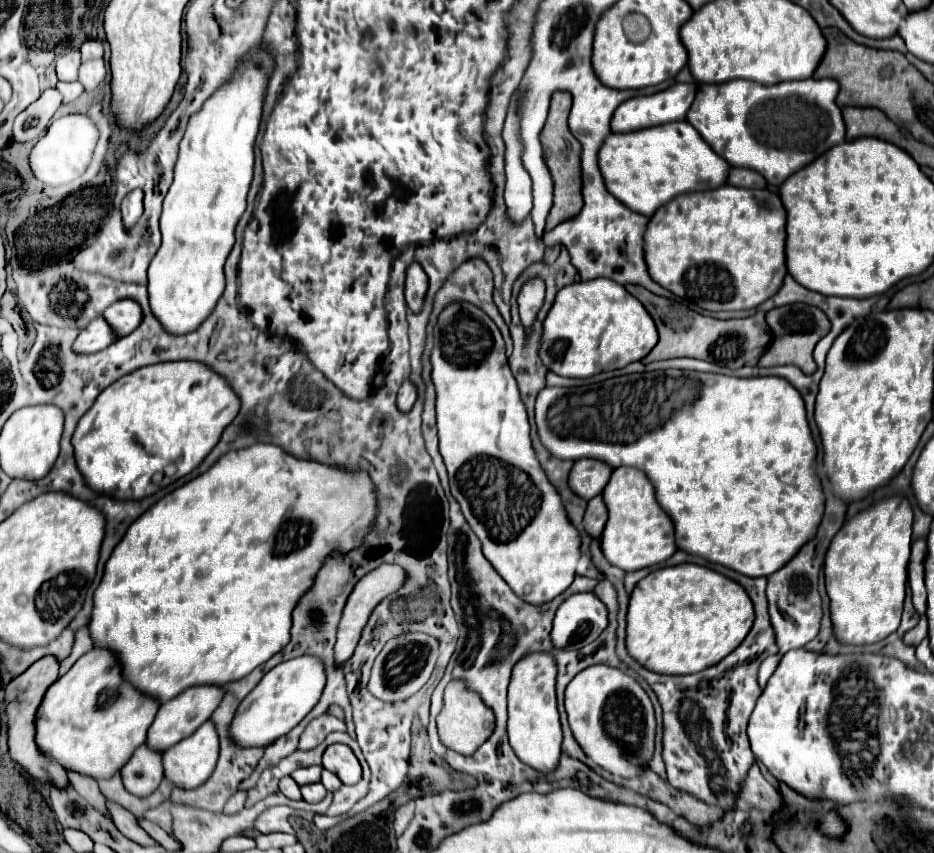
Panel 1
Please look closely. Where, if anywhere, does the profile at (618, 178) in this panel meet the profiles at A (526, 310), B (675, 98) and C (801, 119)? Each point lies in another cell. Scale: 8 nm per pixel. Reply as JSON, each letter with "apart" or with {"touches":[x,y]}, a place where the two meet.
{"A":"apart","B":{"touches":[648,127]},"C":{"touches":[707,142]}}

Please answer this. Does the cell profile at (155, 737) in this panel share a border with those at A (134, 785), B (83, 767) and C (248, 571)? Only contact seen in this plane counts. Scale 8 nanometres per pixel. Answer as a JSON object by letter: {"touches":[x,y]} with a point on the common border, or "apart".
{"A":{"touches":[152,748]},"B":{"touches":[152,722]},"C":{"touches":[189,687]}}

